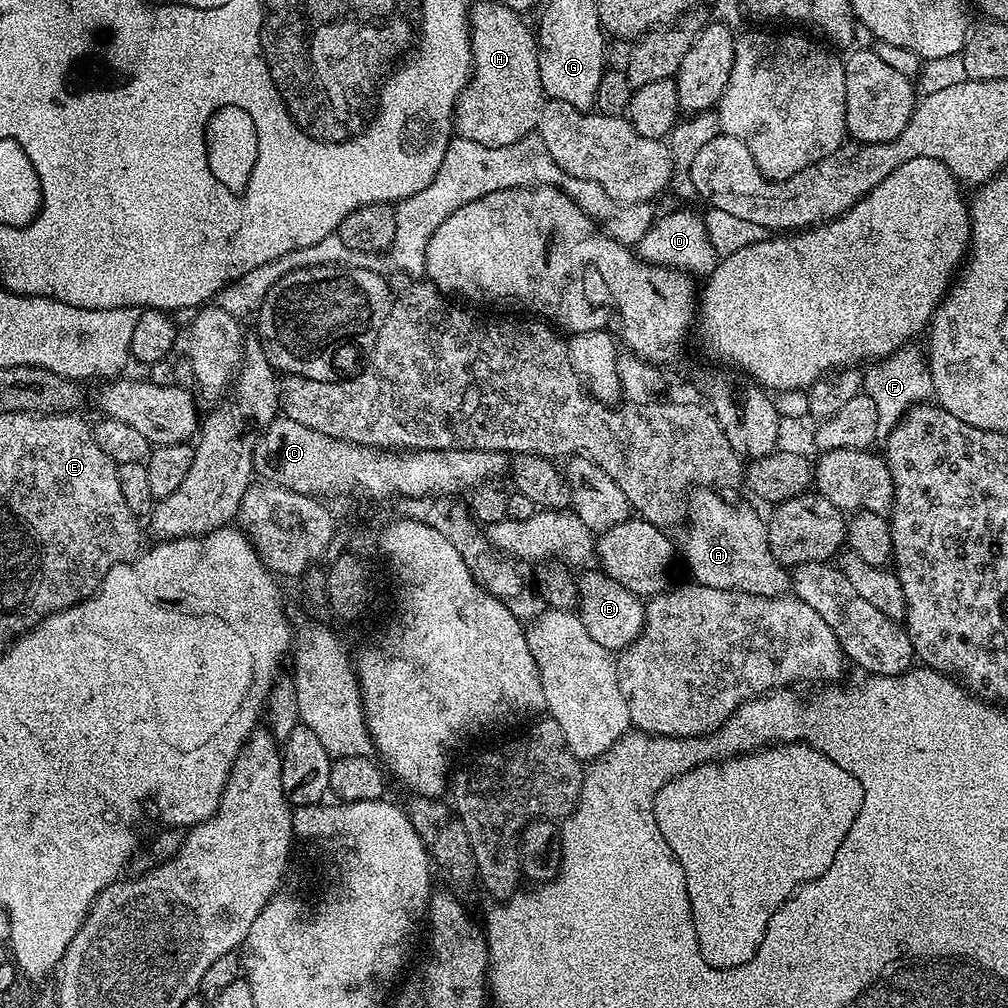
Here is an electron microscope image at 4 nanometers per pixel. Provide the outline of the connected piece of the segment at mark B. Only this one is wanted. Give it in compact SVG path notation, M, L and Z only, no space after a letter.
M601 570L579 573L576 590L580 595L578 615L582 626L586 626L586 634L598 642L607 652L619 654L630 647L640 636L644 628L645 601L631 593L625 586L619 585L614 579Z

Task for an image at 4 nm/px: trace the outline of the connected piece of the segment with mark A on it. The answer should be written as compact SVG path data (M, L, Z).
M697 489L686 504L686 534L680 542L680 556L684 558L692 576L700 585L714 589L726 589L733 592L750 593L751 596L785 595L791 587L791 575L773 558L769 546L767 521L748 506L733 506L723 493L715 489Z

